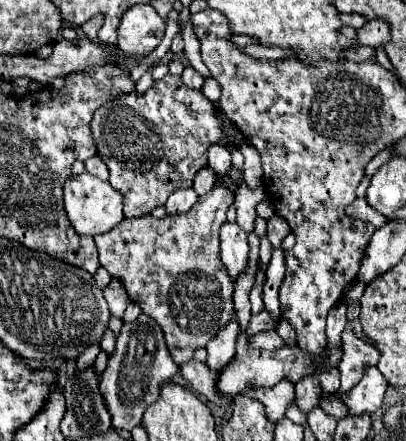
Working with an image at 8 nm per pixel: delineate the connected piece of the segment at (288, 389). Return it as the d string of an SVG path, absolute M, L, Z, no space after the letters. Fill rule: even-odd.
M280 380L270 388L252 388L252 398L266 406L268 420L276 424L280 418L284 418L288 404L294 400L294 384L290 380Z

